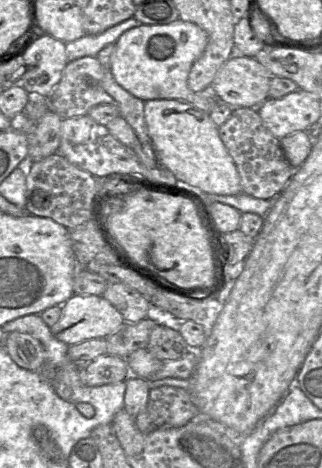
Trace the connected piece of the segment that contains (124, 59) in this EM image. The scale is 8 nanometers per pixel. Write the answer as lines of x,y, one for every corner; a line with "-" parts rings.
177,20
166,25
140,25
124,32
116,42
110,70
116,82
133,96
149,100
180,100
210,113
219,103
215,96
203,98
188,87
193,63
202,55
207,33
191,22

